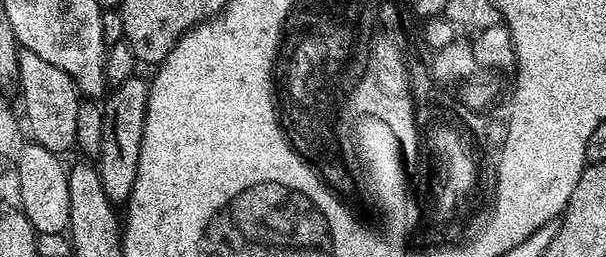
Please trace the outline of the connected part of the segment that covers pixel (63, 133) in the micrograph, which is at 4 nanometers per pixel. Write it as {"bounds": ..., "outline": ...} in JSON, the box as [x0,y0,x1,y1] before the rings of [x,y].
{"bounds":[18,48,82,155],"outline":[[[21,48],[20,54],[18,55],[18,75],[20,76],[20,84],[18,86],[18,89],[19,92],[24,92],[24,113],[26,116],[28,116],[28,123],[26,119],[26,129],[27,132],[30,134],[31,140],[40,144],[46,149],[46,151],[50,151],[57,155],[64,155],[64,152],[66,152],[68,148],[72,149],[73,146],[75,146],[76,132],[78,131],[77,112],[80,102],[82,100],[82,96],[79,90],[77,89],[75,82],[73,81],[72,77],[66,73],[66,71],[62,71],[58,67],[54,67],[54,65],[51,63],[46,63],[46,61],[43,60],[41,56],[36,55],[35,53],[33,53],[33,51],[26,50],[23,48]]]}

